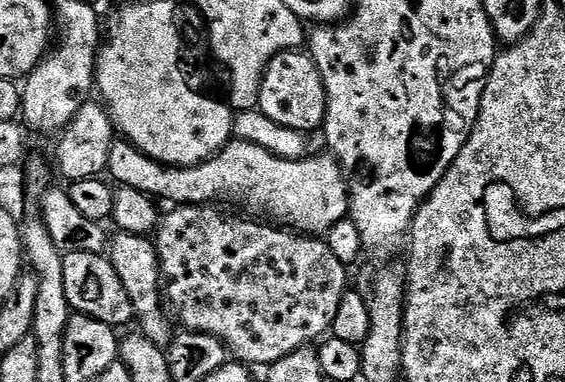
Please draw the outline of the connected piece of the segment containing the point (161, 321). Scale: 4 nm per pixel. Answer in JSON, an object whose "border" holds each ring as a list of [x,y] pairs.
{"border":[[[116,233],[111,236],[106,255],[114,265],[114,273],[118,273],[118,281],[122,281],[122,289],[126,289],[130,297],[135,322],[140,322],[139,330],[160,348],[167,348],[174,338],[174,330],[172,331],[172,323],[164,312],[166,299],[162,294],[162,264],[155,242],[143,235]]]}

